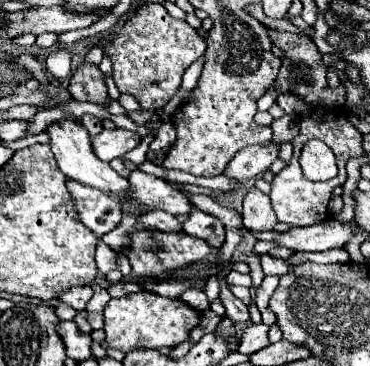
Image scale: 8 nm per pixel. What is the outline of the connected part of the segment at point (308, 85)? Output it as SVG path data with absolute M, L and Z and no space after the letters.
M269 30L269 36L273 44L285 52L285 58L283 58L283 64L275 80L277 88L259 98L259 112L269 110L269 106L275 104L275 98L279 92L293 92L305 102L323 102L325 106L343 106L345 104L345 94L333 94L333 90L327 90L327 78L325 78L327 68L319 66L321 52L309 38L303 38L299 34L289 34L289 32L275 32L275 30Z

